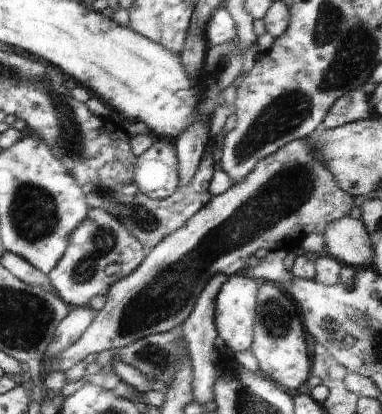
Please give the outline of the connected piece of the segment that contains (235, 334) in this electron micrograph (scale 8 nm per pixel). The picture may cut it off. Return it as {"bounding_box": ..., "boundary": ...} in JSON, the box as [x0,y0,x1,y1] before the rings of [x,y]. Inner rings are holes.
{"bounding_box":[214,273,259,354],"boundary":[[[243,273],[230,276],[218,292],[215,301],[214,322],[218,339],[232,354],[250,351],[253,344],[253,327],[259,283]]]}

